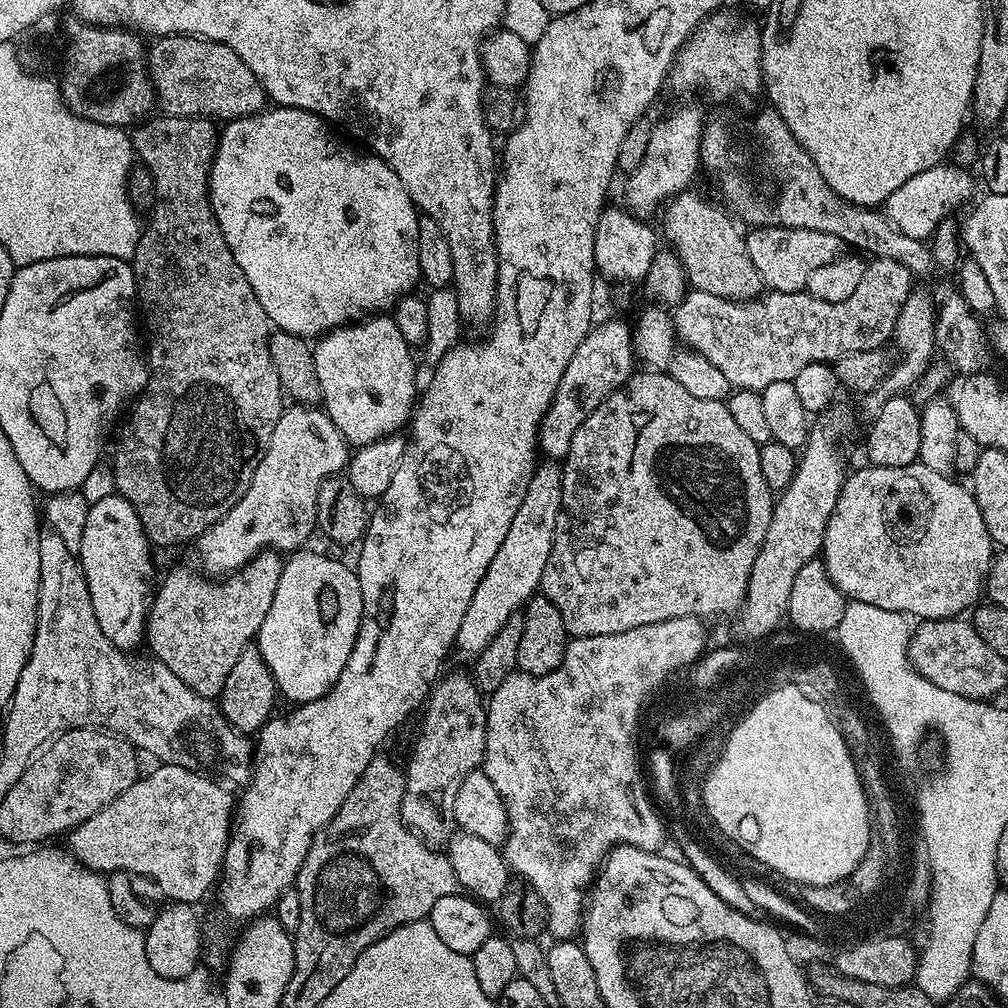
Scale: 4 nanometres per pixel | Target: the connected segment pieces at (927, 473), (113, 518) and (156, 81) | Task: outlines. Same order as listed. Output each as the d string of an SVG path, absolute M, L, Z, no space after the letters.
M919 462L910 466L863 467L858 469L853 476L851 473L845 479L842 490L838 494L838 502L834 506L834 514L830 514L830 522L826 526L822 559L834 586L838 586L838 590L842 590L842 594L849 601L872 600L875 606L882 606L882 610L902 612L908 618L920 616L916 618L921 621L951 620L964 614L964 611L967 613L981 599L979 596L982 596L985 591L988 571L994 555L994 545L986 530L986 522L982 522L982 510L978 510L978 502L972 497L971 491L965 485L963 488L958 481L952 480L951 475L938 474L938 470L930 470L930 466Z
M113 494L102 498L101 501L89 503L86 514L86 530L82 530L82 546L78 559L84 577L90 590L90 598L94 602L94 618L98 618L98 626L102 626L102 634L114 642L114 646L125 650L136 650L139 644L146 640L148 627L148 609L152 607L154 581L157 579L156 568L152 565L153 545L148 539L146 530L127 498Z
M161 36L151 41L147 49L148 76L152 79L152 89L156 91L159 107L169 116L195 116L197 118L215 118L220 122L241 120L255 112L265 111L266 97L264 88L254 78L254 70L222 42L206 40L202 36Z

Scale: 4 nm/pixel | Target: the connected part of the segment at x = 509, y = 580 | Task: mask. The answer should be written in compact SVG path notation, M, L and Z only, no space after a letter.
M537 463L530 486L526 486L526 498L522 498L522 506L518 506L518 514L514 514L514 522L510 522L510 530L502 546L498 546L498 554L494 554L490 566L486 566L486 574L482 574L478 590L474 590L470 606L466 606L466 614L462 614L462 626L458 626L454 645L457 653L465 652L469 658L479 656L490 638L502 630L508 619L517 615L537 595L542 570L546 570L546 558L550 558L550 546L560 513L563 477L559 463Z

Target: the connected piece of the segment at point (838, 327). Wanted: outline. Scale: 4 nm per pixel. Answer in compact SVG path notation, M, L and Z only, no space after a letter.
M872 258L864 265L862 282L858 282L854 294L842 302L824 302L803 292L765 291L755 300L727 300L714 294L689 291L674 308L674 323L679 343L692 348L702 358L714 362L722 374L732 383L733 389L749 388L755 392L770 386L770 382L792 381L810 362L821 358L835 358L858 350L884 348L893 339L896 319L902 310L902 302L914 291L914 274L902 264L890 258Z

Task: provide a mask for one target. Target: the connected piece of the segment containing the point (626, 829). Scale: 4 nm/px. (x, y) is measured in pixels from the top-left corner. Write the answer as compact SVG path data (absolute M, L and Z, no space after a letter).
M698 616L670 618L662 622L654 622L646 626L634 626L630 630L622 630L618 634L602 634L601 636L578 636L569 639L568 649L558 666L550 674L531 676L522 671L515 671L487 697L486 707L486 750L482 771L494 782L498 794L502 794L502 802L508 815L508 836L502 845L504 859L513 873L522 879L539 894L548 911L547 931L553 932L556 940L571 940L582 928L582 913L586 907L586 893L593 883L594 877L604 862L605 856L618 844L629 844L641 848L644 852L657 851L664 840L664 824L660 821L657 805L646 787L646 776L640 773L640 748L636 739L640 736L640 715L648 704L648 699L675 674L679 668L687 669L700 659L709 647L708 632L704 629L705 621Z

